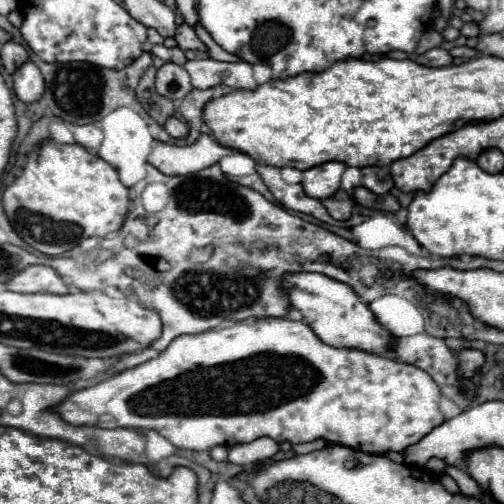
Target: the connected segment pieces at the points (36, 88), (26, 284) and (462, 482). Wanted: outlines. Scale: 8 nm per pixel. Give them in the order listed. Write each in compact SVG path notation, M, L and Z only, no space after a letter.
M26 62L14 72L14 92L24 104L38 102L44 94L44 78L36 64Z
M28 266L18 272L8 284L8 290L22 294L66 294L68 284L50 266Z
M446 466L444 468L446 474L450 474L458 486L460 486L460 492L466 494L466 496L472 496L472 498L480 498L482 496L482 490L478 486L478 482L464 470L464 468L458 468L458 466Z

